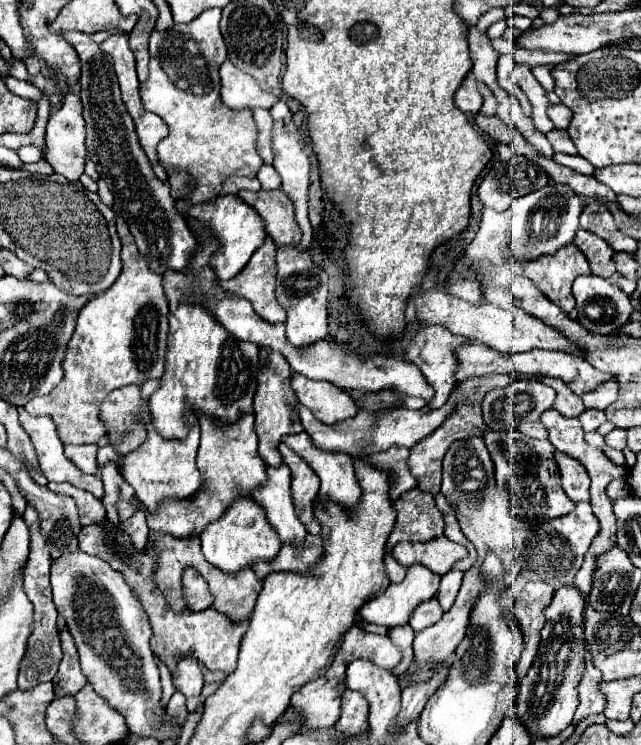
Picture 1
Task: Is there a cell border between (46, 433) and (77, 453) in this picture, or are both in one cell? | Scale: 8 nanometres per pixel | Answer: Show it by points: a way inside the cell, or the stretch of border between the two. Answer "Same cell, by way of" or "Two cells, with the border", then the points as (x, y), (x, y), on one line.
Two cells, with the border (64, 443), (65, 456), (69, 460), (71, 460), (71, 462), (73, 462), (73, 464), (75, 464), (75, 466), (82, 473), (90, 475), (99, 474)

